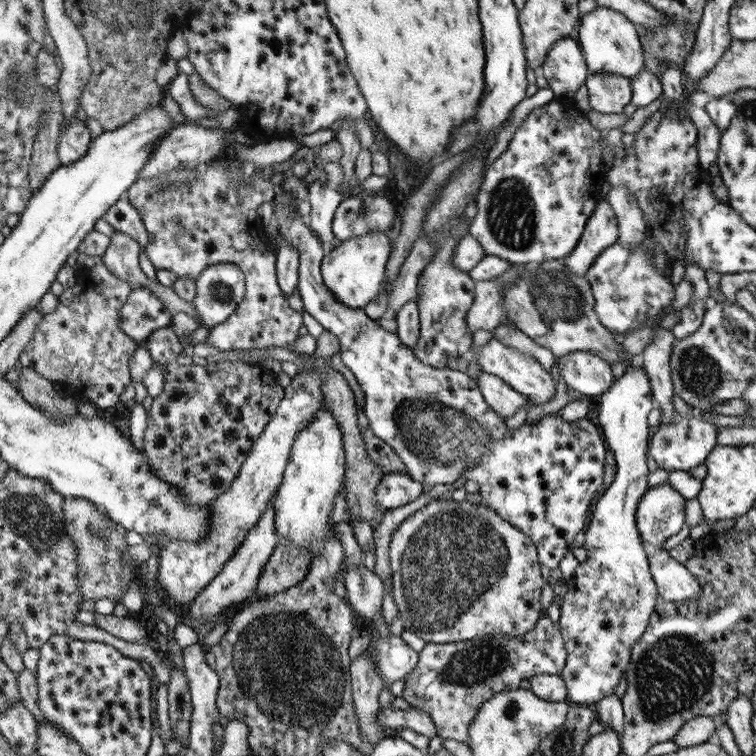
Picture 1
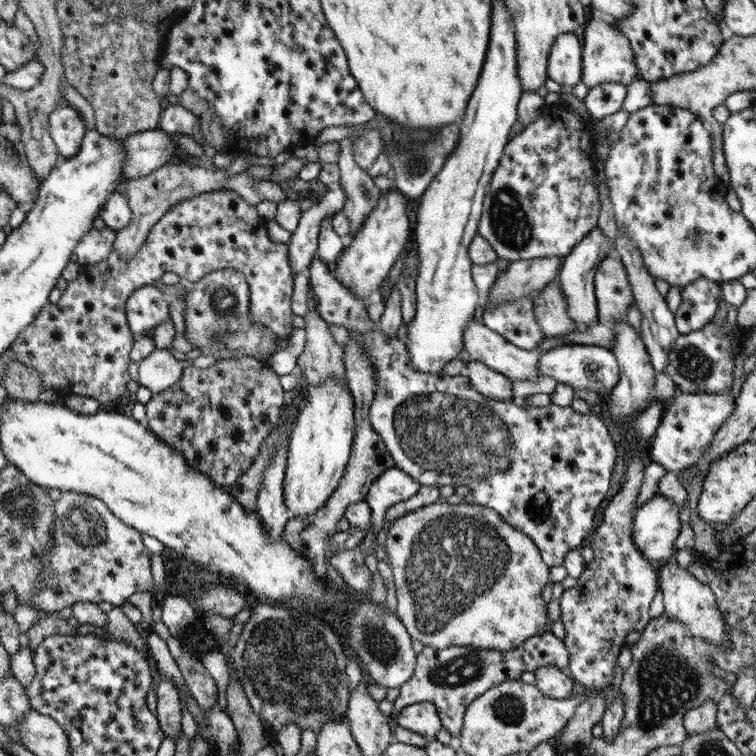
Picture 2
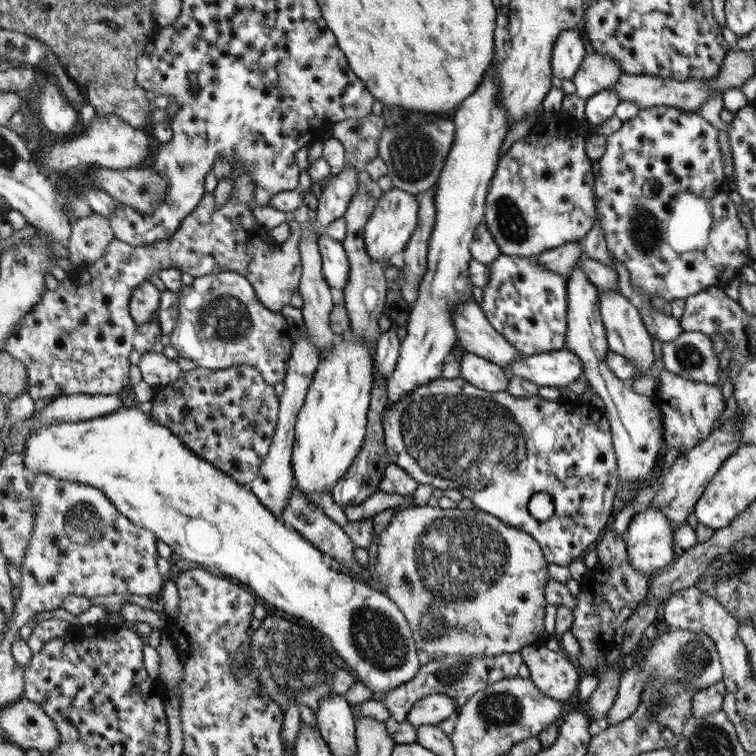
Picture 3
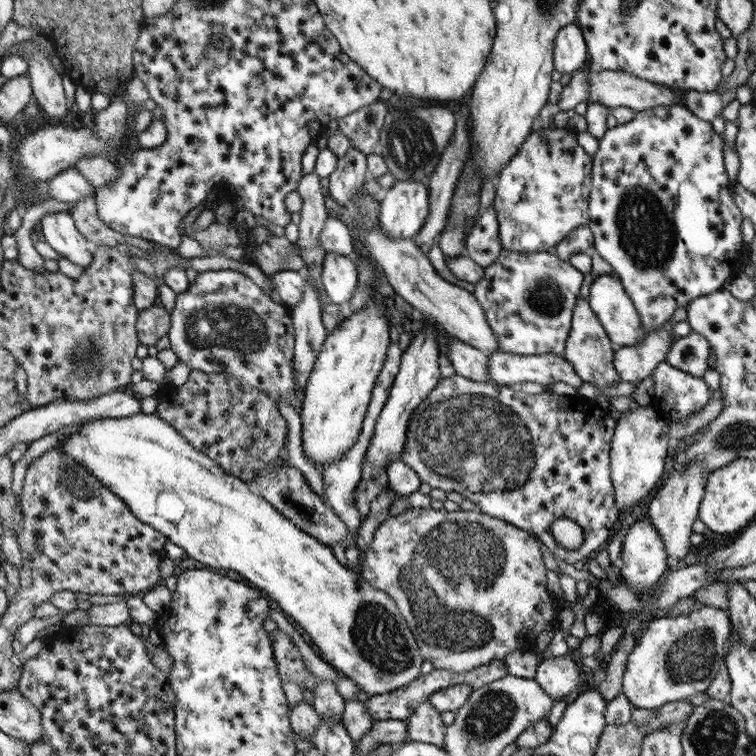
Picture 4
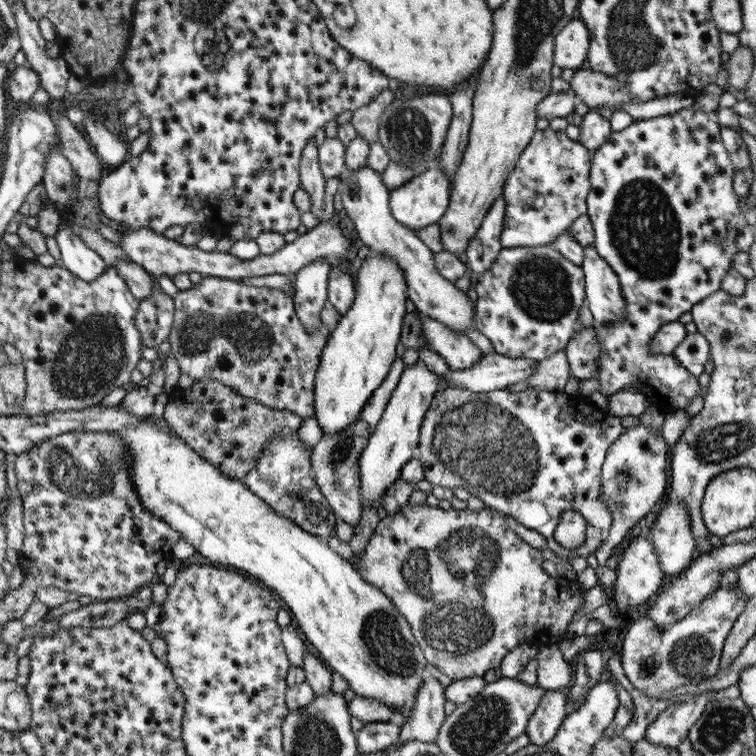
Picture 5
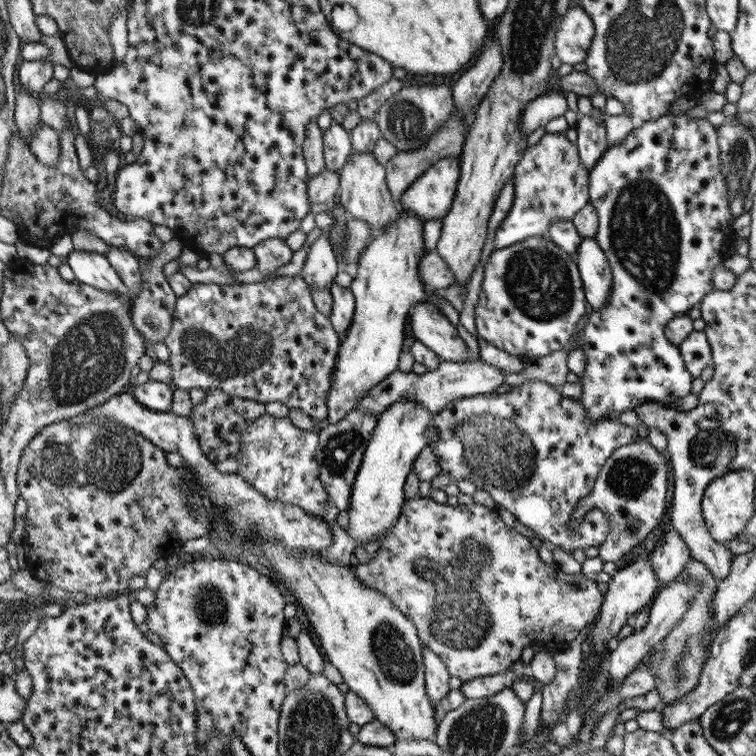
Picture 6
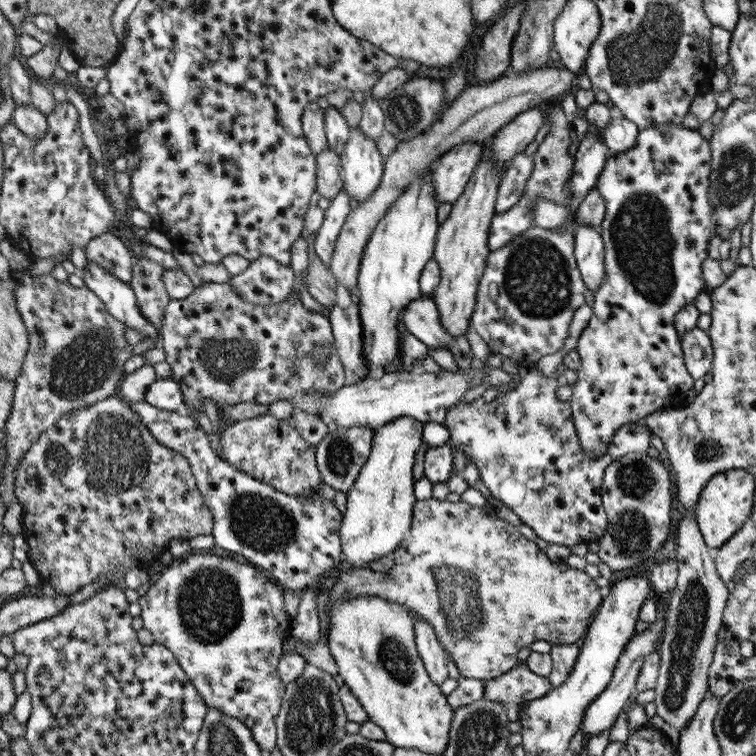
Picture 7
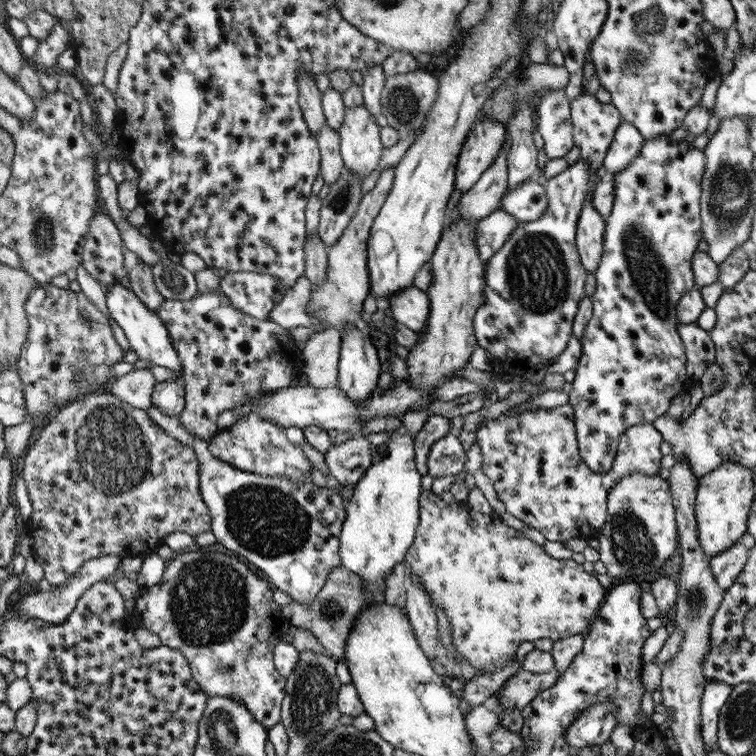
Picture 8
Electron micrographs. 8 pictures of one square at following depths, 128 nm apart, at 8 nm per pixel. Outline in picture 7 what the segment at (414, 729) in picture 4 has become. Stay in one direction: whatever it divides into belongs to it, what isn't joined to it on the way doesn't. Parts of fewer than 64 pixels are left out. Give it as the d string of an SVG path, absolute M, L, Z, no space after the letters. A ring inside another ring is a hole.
M413 614L413 620L417 651L432 682L440 687L449 677L447 652L438 642L436 633L429 622L422 620L417 614Z

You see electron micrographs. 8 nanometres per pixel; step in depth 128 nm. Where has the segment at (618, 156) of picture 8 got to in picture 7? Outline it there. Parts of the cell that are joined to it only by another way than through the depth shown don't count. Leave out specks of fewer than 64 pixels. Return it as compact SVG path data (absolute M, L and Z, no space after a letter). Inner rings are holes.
M613 114L607 126L602 129L602 138L609 154L614 156L618 152L632 150L636 146L639 131L631 120L619 114Z

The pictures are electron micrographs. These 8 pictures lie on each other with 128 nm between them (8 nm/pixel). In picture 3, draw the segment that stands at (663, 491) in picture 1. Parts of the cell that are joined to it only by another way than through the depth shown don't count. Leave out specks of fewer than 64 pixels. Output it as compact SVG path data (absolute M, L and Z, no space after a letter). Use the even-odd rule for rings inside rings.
M651 507L635 514L623 536L631 565L639 573L644 573L650 578L665 570L675 559L678 551L674 544L673 531L672 523L662 509Z

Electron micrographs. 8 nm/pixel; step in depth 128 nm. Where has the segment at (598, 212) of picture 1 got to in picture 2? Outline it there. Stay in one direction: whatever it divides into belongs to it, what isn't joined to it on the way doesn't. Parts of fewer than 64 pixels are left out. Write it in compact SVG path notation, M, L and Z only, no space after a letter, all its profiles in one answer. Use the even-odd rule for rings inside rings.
M594 227L574 248L563 257L561 269L557 274L560 290L567 304L567 315L575 320L577 330L586 331L598 318L597 298L594 288L594 277L599 264L608 256L610 239L604 235L600 227Z

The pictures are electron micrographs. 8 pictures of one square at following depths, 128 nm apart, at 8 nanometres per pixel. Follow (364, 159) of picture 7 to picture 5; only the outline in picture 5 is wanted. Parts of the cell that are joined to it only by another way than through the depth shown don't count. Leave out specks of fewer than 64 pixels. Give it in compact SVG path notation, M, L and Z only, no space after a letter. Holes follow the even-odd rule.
M363 166L359 170L346 170L341 179L340 198L346 214L354 223L360 242L377 254L391 256L399 264L407 282L407 296L421 313L452 330L466 334L467 329L474 327L473 314L476 305L472 303L467 292L458 289L435 269L435 253L420 240L417 232L400 224L393 217L389 205L390 190L382 182L381 173Z

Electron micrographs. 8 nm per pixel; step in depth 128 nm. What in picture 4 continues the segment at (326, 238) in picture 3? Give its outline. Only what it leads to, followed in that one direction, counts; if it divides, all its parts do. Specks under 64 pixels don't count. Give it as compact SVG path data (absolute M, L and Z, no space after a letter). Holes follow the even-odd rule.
M325 253L321 267L323 291L331 298L332 303L346 307L357 285L357 265L350 256Z

